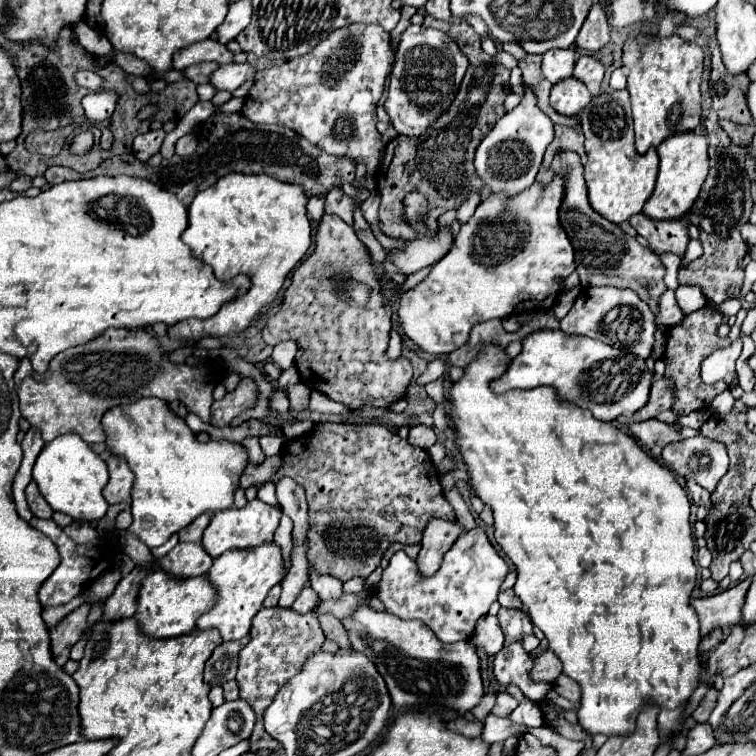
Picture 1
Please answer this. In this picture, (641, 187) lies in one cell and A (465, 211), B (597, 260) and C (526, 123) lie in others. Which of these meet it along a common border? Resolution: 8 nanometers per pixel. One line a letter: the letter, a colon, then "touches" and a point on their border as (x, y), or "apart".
A: apart
B: touches (590, 203)
C: apart

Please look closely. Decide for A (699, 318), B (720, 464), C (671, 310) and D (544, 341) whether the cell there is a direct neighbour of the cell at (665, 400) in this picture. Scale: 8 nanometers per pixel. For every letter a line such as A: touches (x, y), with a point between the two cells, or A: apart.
A: touches (673, 387)
B: apart
C: apart
D: touches (644, 403)

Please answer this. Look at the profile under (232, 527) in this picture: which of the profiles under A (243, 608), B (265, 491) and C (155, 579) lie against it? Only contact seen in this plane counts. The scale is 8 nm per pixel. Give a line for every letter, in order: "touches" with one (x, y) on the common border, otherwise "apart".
A: touches (243, 548)
B: touches (267, 503)
C: apart

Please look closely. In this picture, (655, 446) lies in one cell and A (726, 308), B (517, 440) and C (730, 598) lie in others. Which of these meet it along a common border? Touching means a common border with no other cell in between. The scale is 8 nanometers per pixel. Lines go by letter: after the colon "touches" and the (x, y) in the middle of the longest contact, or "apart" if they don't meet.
A: apart
B: touches (641, 446)
C: apart

